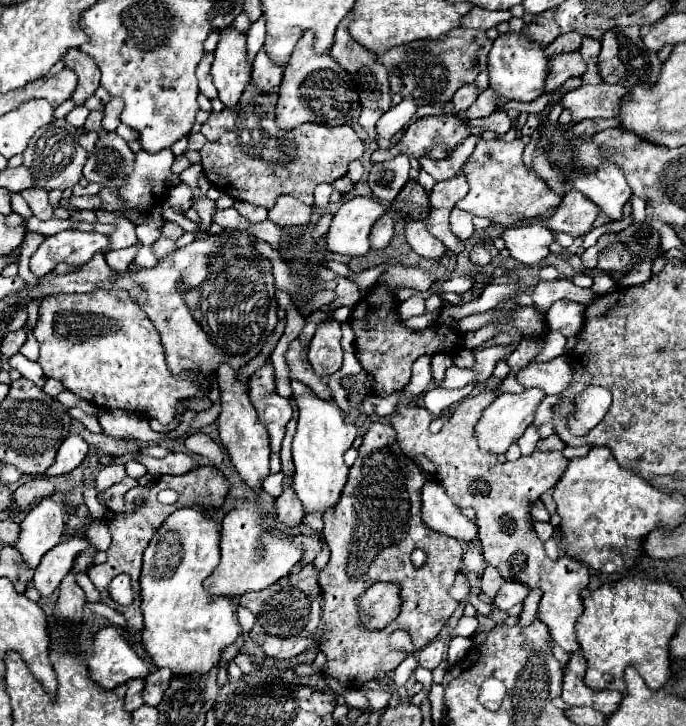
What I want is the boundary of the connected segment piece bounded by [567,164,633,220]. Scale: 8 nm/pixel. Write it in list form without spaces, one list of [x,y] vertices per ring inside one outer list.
[[[603,164],[597,174],[585,174],[579,170],[569,170],[569,184],[593,200],[609,220],[621,220],[623,204],[631,198],[631,188],[621,172],[613,164]]]

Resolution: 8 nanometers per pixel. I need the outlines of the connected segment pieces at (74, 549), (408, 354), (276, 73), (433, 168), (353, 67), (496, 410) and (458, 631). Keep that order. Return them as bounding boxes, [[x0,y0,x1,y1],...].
[[33,538,89,596],[349,286,463,396],[251,50,283,92],[419,136,477,182],[329,14,391,112],[475,388,545,456],[451,616,479,636]]

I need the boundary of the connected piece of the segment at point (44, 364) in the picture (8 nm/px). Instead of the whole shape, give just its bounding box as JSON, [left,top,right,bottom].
[33,288,207,424]

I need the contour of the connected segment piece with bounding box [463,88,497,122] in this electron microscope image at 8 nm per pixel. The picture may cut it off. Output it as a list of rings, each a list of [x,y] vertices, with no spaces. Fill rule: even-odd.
[[[487,88],[485,92],[479,94],[479,98],[475,100],[475,104],[471,104],[471,108],[467,112],[463,112],[463,120],[477,120],[477,118],[485,118],[491,112],[495,112],[495,92],[491,88]]]

